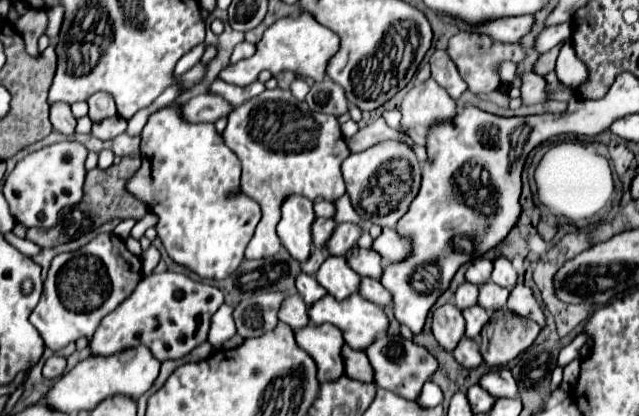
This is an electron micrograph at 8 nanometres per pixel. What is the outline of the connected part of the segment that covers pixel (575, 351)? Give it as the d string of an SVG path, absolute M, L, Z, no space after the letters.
M578 334L570 344L562 346L562 350L558 354L558 366L564 368L574 358L584 358L588 354L588 350L590 350L590 338L588 338L588 334Z

